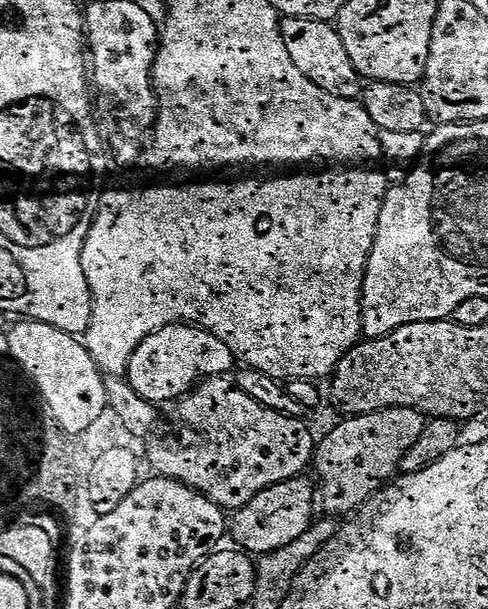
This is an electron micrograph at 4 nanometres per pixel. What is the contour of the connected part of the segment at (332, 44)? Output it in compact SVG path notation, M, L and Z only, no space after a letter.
M283 18L280 34L284 38L292 62L325 93L335 97L358 99L361 94L361 79L345 52L338 29L331 22L319 22L316 18Z

